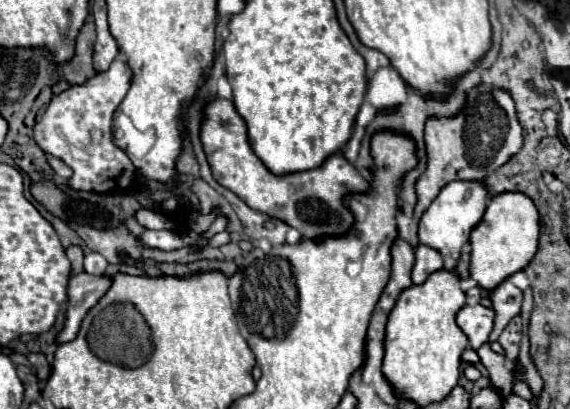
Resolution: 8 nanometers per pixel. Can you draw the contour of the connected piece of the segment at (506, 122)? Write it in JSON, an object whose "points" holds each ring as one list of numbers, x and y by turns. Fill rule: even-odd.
{"points":[[485,84,477,86,469,98,465,110,449,120,429,120,425,126,425,152,427,152,427,170,417,178,415,192,417,192,417,204,413,212,413,224,409,228,411,234,411,246,417,248,417,224,421,214,429,208,429,204,437,198,443,186,455,180,471,180,481,182,491,172,495,172,499,166,503,166,511,156,515,156,521,150,523,138,521,138,521,124,515,114,513,100,509,92,489,88]]}

